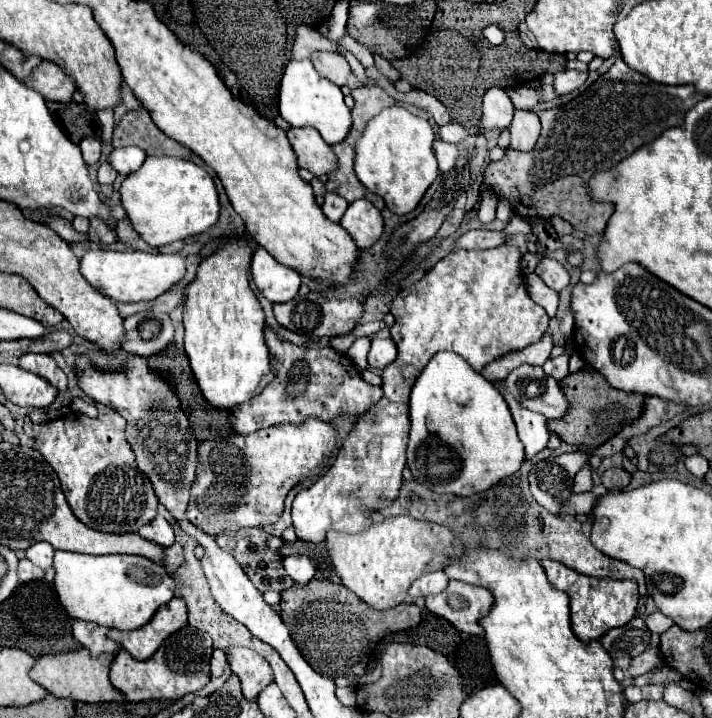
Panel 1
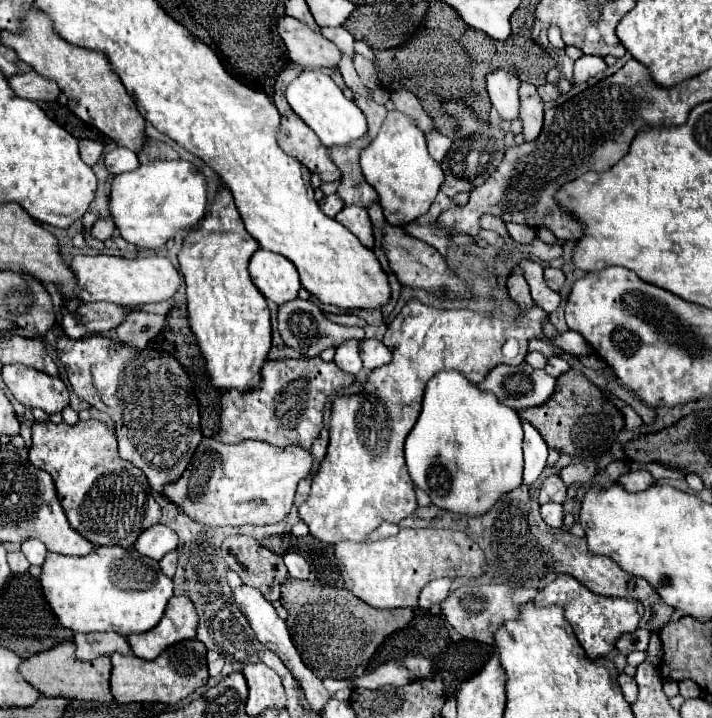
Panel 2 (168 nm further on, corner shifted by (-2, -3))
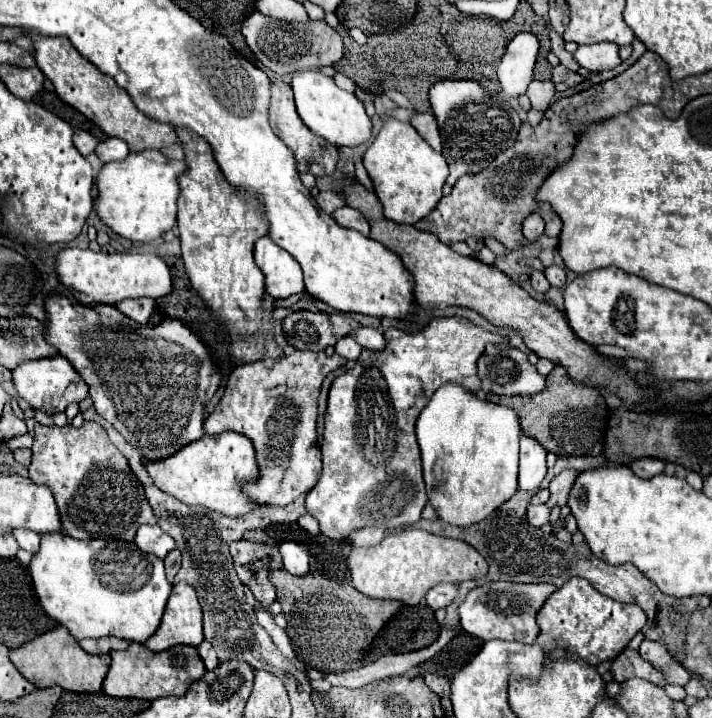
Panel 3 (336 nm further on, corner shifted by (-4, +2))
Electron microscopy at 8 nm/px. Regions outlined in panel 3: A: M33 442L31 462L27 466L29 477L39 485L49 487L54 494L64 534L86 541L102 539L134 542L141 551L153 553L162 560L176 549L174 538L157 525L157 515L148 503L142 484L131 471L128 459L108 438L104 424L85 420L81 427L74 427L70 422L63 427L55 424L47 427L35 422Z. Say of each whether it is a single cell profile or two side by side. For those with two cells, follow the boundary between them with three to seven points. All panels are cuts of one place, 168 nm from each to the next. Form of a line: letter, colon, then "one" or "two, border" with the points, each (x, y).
A: two, border (156, 524), (143, 524), (135, 533), (134, 541)

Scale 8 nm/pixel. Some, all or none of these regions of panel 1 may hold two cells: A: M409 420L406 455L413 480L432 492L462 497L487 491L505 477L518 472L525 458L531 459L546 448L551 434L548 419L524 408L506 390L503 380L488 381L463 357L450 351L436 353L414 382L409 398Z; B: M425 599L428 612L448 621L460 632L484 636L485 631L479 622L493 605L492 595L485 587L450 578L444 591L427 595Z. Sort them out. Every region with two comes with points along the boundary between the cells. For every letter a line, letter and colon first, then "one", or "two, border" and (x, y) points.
A: two, border (493, 382), (492, 384), (503, 396), (509, 409), (517, 435), (522, 443), (525, 457)
B: one

